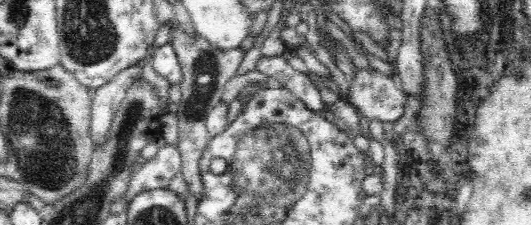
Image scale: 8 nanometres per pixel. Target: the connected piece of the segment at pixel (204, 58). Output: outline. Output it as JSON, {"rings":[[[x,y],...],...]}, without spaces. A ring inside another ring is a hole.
{"rings":[[[172,18],[169,23],[171,23],[169,43],[177,54],[182,71],[181,82],[178,84],[181,87],[181,99],[176,113],[178,117],[177,144],[182,157],[180,172],[186,181],[188,193],[195,197],[198,205],[204,196],[204,185],[200,176],[200,159],[210,139],[206,128],[206,115],[217,107],[219,101],[222,101],[227,83],[231,77],[236,75],[247,51],[244,51],[240,45],[229,47],[229,49],[219,49],[196,31],[195,35],[185,33],[185,30],[177,24],[177,20]]]}

